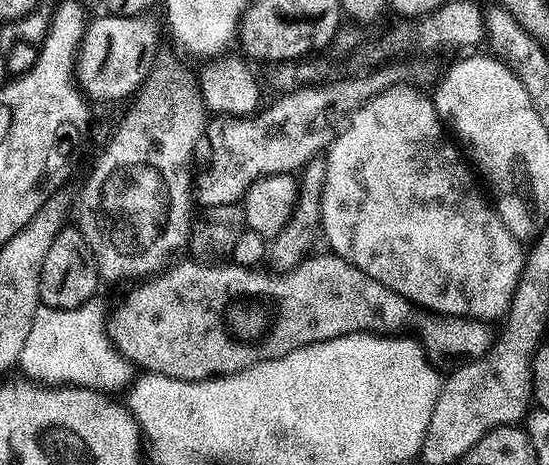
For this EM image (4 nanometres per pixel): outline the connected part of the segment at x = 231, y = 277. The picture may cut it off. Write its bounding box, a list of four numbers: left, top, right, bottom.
[107,254,405,380]

